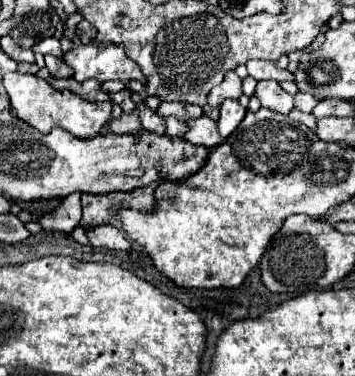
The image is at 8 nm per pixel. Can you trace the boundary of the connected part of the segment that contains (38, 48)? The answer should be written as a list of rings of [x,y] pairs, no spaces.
[[[44,38],[44,40],[40,40],[38,44],[34,44],[32,50],[34,50],[34,52],[40,52],[40,54],[52,54],[52,56],[58,56],[58,58],[64,54],[62,48],[60,48],[58,38]]]

